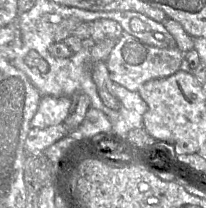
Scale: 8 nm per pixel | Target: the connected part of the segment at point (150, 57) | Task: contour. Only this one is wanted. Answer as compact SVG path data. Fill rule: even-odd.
M123 33L105 62L109 77L114 84L118 84L129 91L138 92L139 88L145 82L169 77L180 71L184 54L178 47L169 49L158 48L145 44L133 36Z

